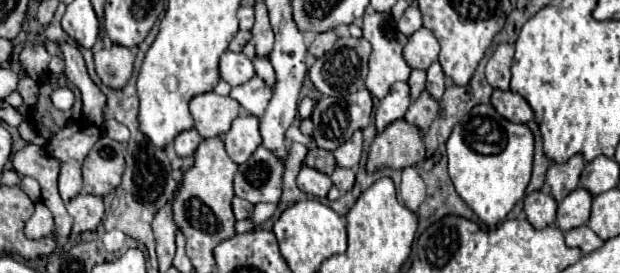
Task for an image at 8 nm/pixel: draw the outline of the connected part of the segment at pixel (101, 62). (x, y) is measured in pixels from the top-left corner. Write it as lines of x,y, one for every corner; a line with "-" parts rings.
106,35
102,39
102,47
94,53
96,73
108,87
124,87
132,75
134,67
134,51
122,45
112,43

